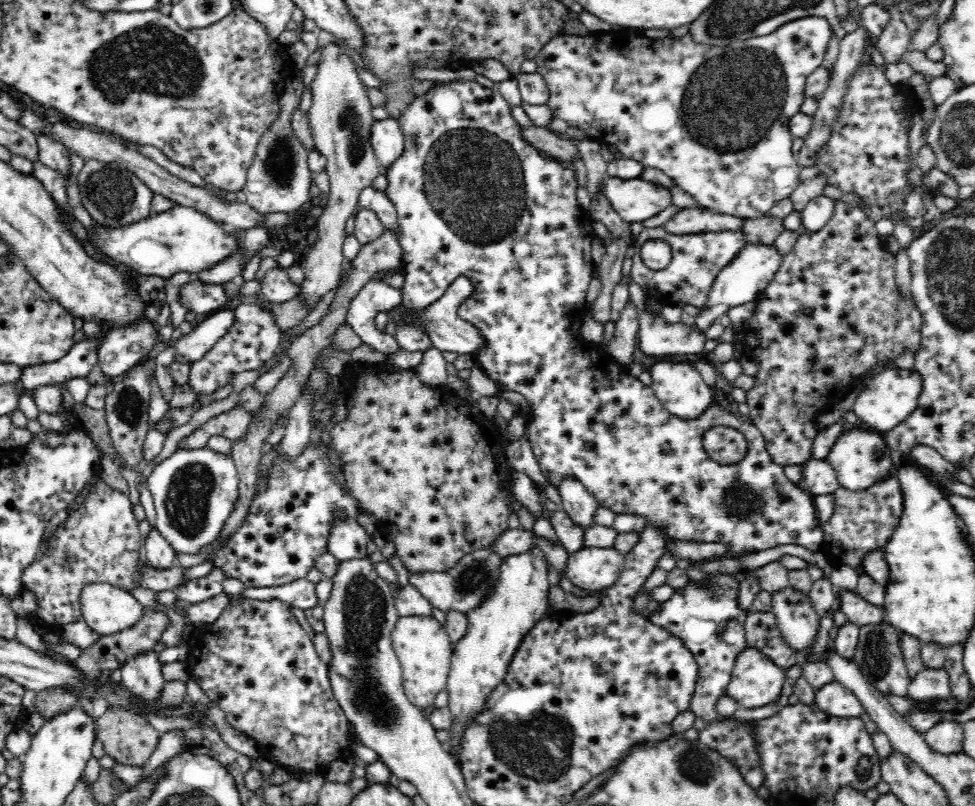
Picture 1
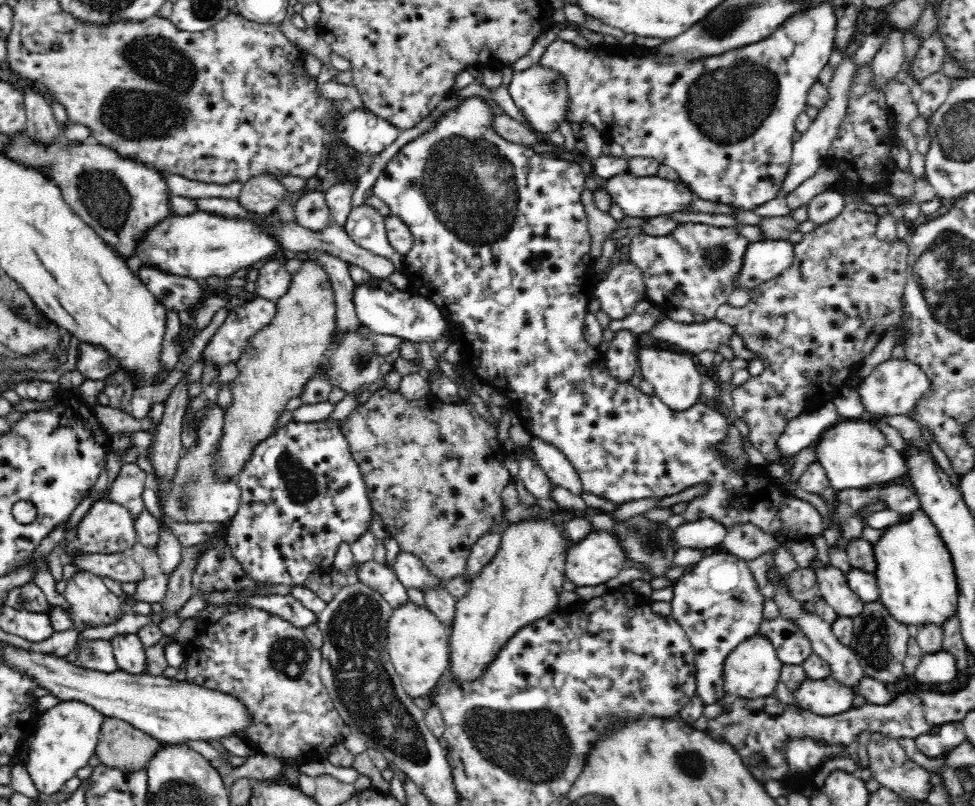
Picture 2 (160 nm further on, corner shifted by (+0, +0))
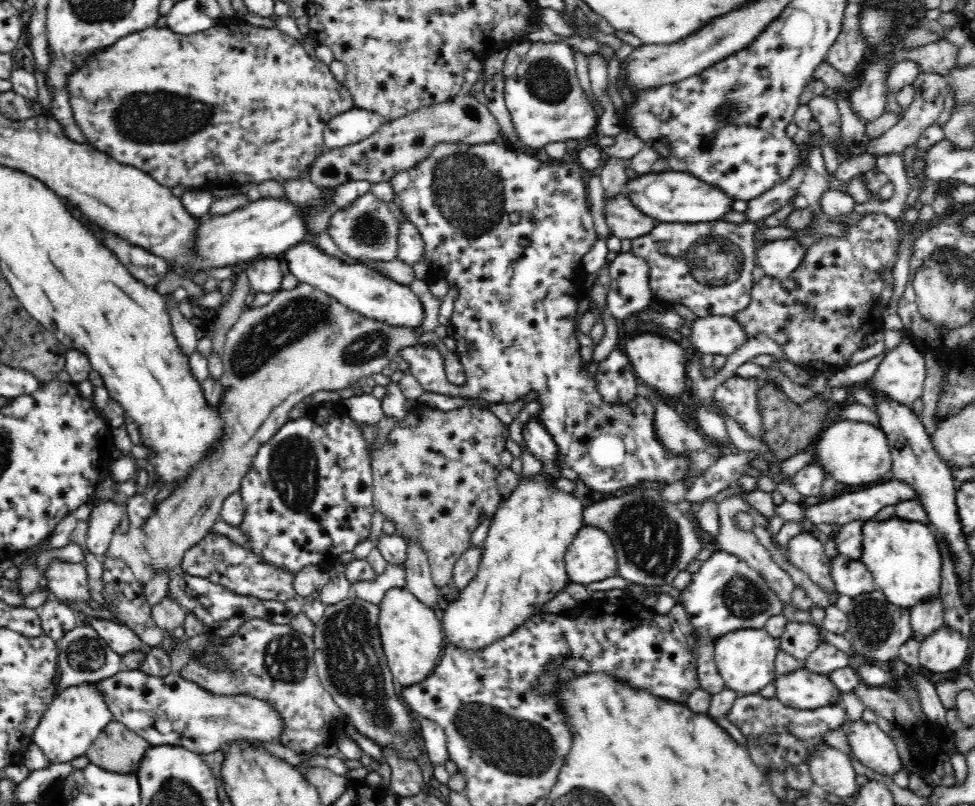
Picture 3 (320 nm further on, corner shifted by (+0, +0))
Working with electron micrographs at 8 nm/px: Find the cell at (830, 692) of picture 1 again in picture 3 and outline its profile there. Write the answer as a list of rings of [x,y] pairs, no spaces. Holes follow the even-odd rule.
[[[804,668],[788,674],[776,674],[774,677],[775,698],[787,707],[814,710],[841,699],[842,693],[823,673],[810,672]]]

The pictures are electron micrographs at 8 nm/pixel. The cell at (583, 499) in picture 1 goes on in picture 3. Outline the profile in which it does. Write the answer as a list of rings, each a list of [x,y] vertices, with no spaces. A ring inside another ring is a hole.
[[[539,415],[531,416],[525,421],[521,433],[525,448],[543,465],[542,471],[550,476],[559,476],[558,466],[554,462],[558,447],[553,436],[539,419]]]

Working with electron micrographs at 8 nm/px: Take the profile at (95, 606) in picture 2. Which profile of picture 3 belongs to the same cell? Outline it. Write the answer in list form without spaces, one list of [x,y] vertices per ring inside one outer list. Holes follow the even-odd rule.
[[[53,559],[47,570],[42,573],[47,580],[47,589],[55,599],[76,600],[76,602],[90,602],[89,576],[85,564],[70,563],[60,559]]]

